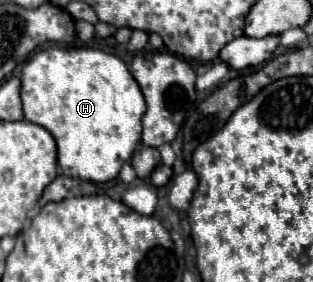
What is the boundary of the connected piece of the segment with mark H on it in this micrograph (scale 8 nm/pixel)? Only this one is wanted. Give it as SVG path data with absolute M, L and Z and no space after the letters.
M46 48L32 56L22 68L22 106L28 122L46 128L54 136L60 172L88 182L108 182L120 174L122 164L132 158L140 142L140 120L146 110L142 90L138 90L128 66L118 56L96 48Z

